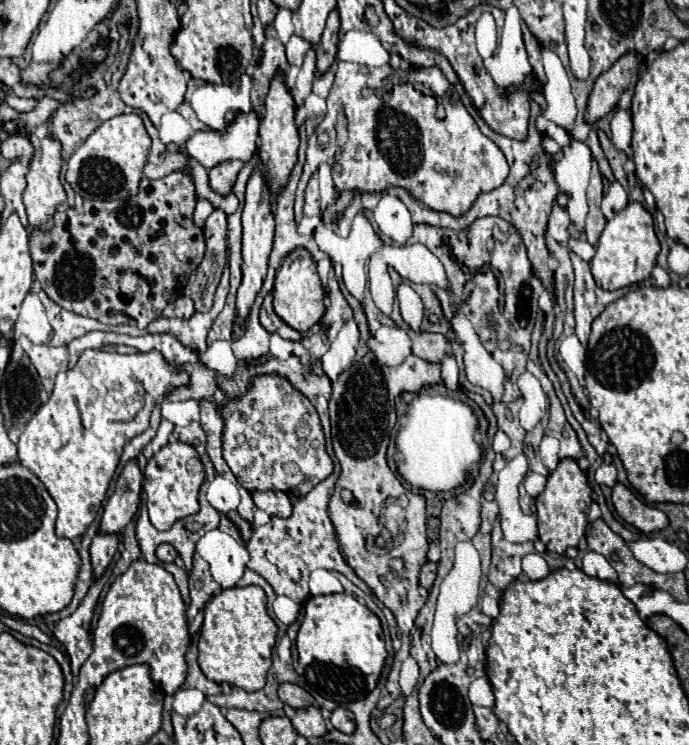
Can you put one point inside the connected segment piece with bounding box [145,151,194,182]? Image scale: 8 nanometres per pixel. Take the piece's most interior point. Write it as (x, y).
(170, 162)

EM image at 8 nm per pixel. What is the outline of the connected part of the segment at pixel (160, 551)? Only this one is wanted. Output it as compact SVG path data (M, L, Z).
M163 543L163 545L157 547L157 559L159 559L161 563L173 563L175 557L177 557L177 551L173 549L173 545Z

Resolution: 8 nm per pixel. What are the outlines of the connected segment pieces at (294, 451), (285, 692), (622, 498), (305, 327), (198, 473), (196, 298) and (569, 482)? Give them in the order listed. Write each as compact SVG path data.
M277 375L257 377L241 401L229 401L223 407L223 415L223 457L247 491L279 489L287 495L307 495L333 471L315 407L309 399L303 405L303 395L287 379Z
M281 683L281 687L279 687L279 699L283 703L291 705L293 709L315 705L315 699L303 687L299 687L295 683Z
M617 483L613 487L613 497L611 497L615 511L619 513L619 517L623 521L627 521L629 525L637 527L641 533L649 535L655 531L661 531L669 525L669 519L663 511L649 507L647 503L639 501L625 485Z
M295 249L291 251L285 259L283 265L279 267L277 275L275 275L275 287L273 287L273 307L275 313L295 331L299 333L307 333L315 323L319 323L321 315L325 313L325 305L323 305L323 297L325 297L325 289L321 285L321 279L317 275L317 263L313 261L313 257L309 255L307 249Z
M177 441L161 447L161 451L155 453L153 459L147 463L145 481L143 481L149 519L153 527L159 531L167 531L175 521L197 513L199 511L197 495L203 479L205 479L203 463L191 445Z
M214 209L205 221L203 231L207 241L205 259L183 287L183 295L193 299L197 313L207 313L211 309L215 289L227 265L227 215Z
M573 459L559 461L557 469L551 471L545 491L535 499L537 505L537 525L539 539L549 553L563 555L569 547L577 547L583 539L589 525L589 505L591 505L591 487L587 485L585 473Z

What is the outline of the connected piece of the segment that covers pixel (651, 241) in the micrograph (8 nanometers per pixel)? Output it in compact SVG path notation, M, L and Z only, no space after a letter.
M641 203L627 205L611 221L607 221L599 237L597 253L591 259L591 273L595 277L595 283L605 291L615 291L615 289L623 289L649 279L655 267L659 249L661 247L659 247L659 241L653 229L653 217L649 215L649 211L645 211Z

